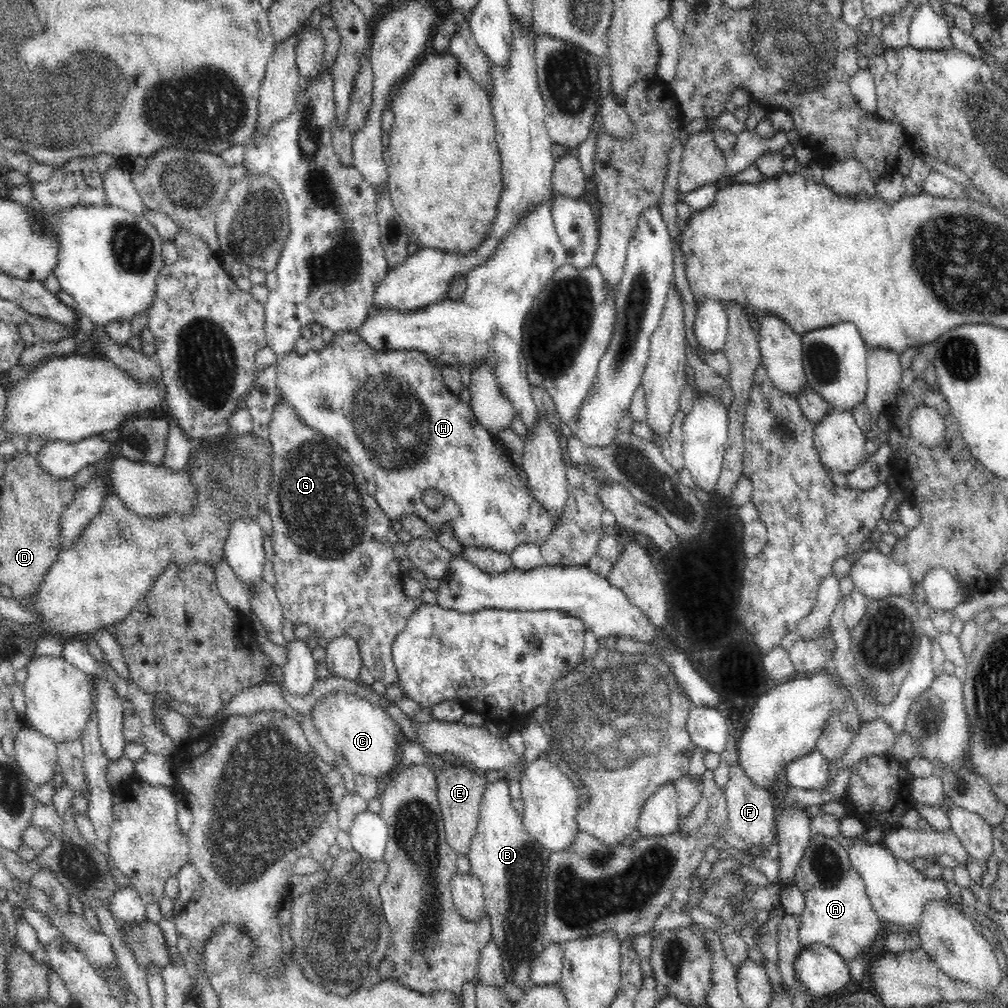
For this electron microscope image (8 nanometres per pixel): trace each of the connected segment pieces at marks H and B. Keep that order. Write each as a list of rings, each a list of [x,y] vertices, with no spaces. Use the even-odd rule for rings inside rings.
[[[344,332],[335,333],[333,341],[319,351],[311,349],[306,354],[298,354],[295,351],[288,352],[276,362],[276,385],[278,387],[278,406],[287,406],[295,414],[299,422],[310,430],[316,430],[324,437],[336,442],[336,444],[346,450],[352,461],[359,467],[365,479],[369,483],[375,499],[380,508],[391,521],[398,521],[404,514],[417,514],[425,522],[438,532],[448,524],[454,529],[454,535],[465,547],[482,547],[492,549],[499,553],[512,554],[512,551],[522,544],[542,545],[553,532],[554,524],[548,511],[528,492],[524,481],[520,479],[519,467],[511,458],[511,450],[508,450],[504,443],[488,430],[483,429],[477,422],[471,406],[460,400],[458,395],[446,387],[445,378],[442,374],[442,365],[429,355],[419,350],[386,350],[375,351],[362,340],[358,333]],[[428,489],[438,489],[443,494],[443,503],[437,510],[428,508],[423,501],[423,494]]]
[[[506,779],[488,781],[484,790],[478,828],[470,838],[467,854],[472,872],[483,885],[485,910],[492,927],[491,939],[496,941],[502,953],[502,970],[506,980],[524,991],[532,986],[528,982],[528,974],[534,956],[542,954],[552,943],[546,930],[550,851],[525,829],[521,813],[512,807]]]

